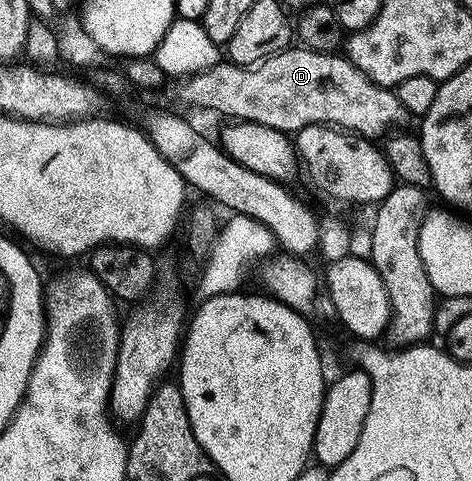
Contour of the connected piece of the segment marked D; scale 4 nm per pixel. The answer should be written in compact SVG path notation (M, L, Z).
M288 47L274 53L272 57L266 57L258 65L214 65L200 73L191 74L180 85L183 86L179 89L179 101L183 105L220 113L227 117L223 119L230 119L232 122L256 121L259 125L273 127L288 135L294 135L310 125L334 125L357 133L360 137L383 139L396 127L406 126L403 124L409 121L409 114L405 107L401 107L401 99L397 99L394 88L373 83L373 79L353 67L346 55L338 52L319 53L304 47Z

